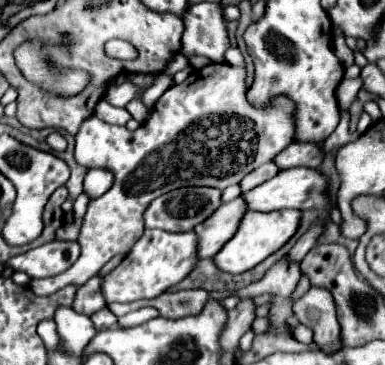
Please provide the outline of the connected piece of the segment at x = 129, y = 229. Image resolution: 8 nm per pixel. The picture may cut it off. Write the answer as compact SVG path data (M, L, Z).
M210 63L202 69L194 69L188 79L180 85L172 85L154 105L152 115L146 123L142 123L136 131L128 131L126 127L110 125L100 121L98 117L88 117L78 133L76 133L76 151L74 157L86 169L106 167L114 173L114 185L94 201L90 201L88 211L80 225L78 243L82 247L82 255L78 265L72 265L68 271L48 277L48 279L32 279L30 289L36 295L52 295L66 285L82 285L90 277L98 273L98 269L110 261L118 253L128 253L132 245L140 239L144 231L142 213L150 205L152 199L178 189L178 187L216 187L226 189L228 185L236 185L244 175L260 167L262 163L272 161L284 147L294 141L294 123L292 123L292 101L278 97L274 99L270 109L256 109L246 101L246 71L242 67L232 67L228 63Z

